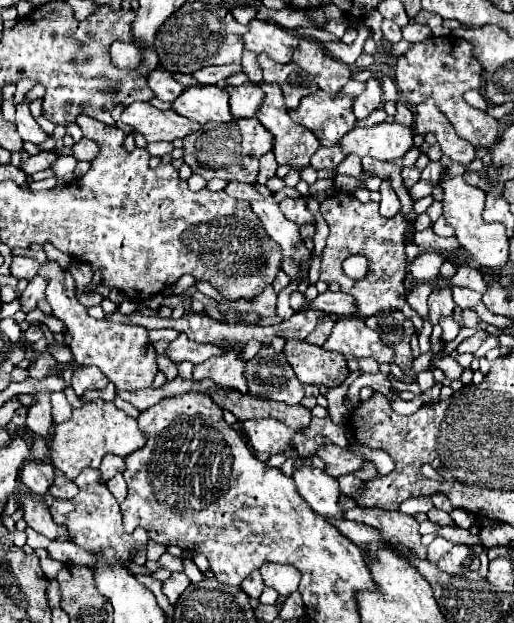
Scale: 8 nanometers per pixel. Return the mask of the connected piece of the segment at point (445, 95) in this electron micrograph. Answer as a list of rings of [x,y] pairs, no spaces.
[[[429,37],[423,43],[415,43],[395,65],[395,83],[403,93],[405,101],[419,105],[425,99],[433,97],[437,109],[449,119],[457,135],[467,139],[475,147],[489,147],[497,141],[497,119],[489,117],[485,111],[475,109],[465,103],[463,93],[469,89],[483,87],[483,69],[481,63],[471,55],[471,45],[465,39],[457,37]]]

